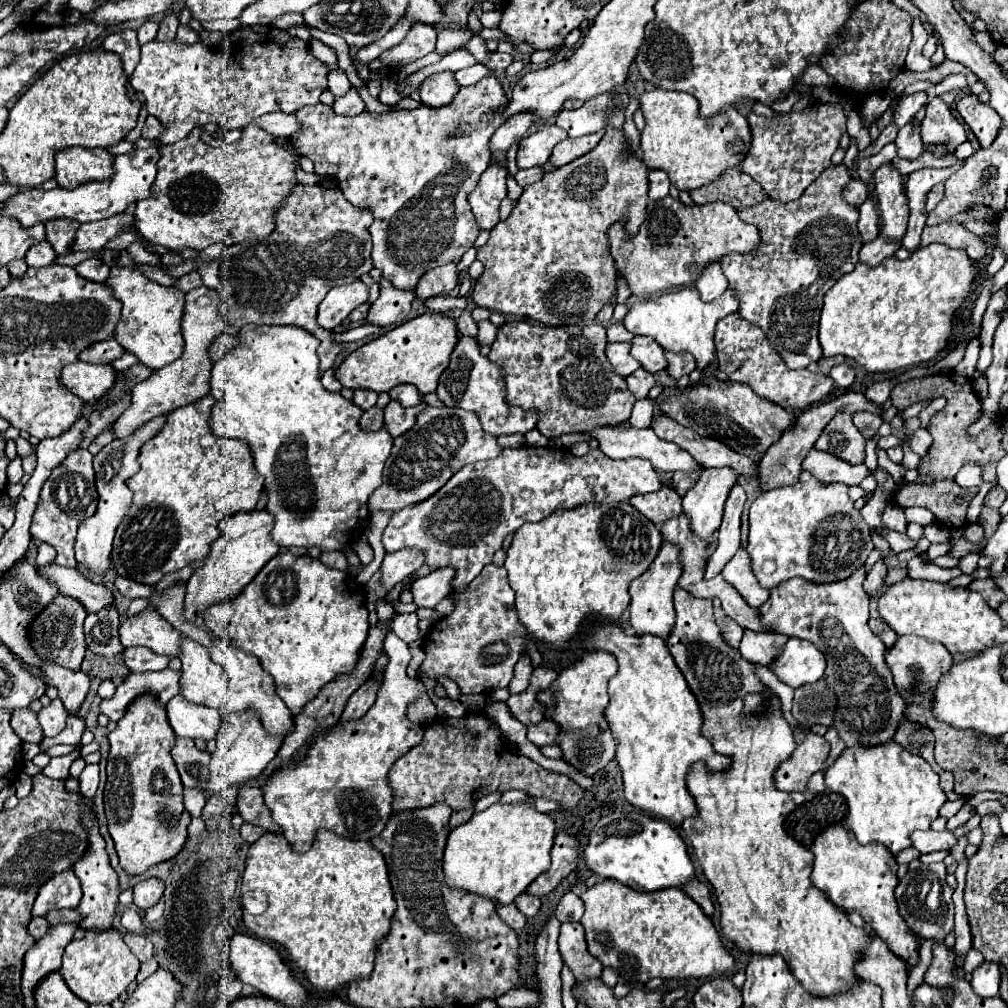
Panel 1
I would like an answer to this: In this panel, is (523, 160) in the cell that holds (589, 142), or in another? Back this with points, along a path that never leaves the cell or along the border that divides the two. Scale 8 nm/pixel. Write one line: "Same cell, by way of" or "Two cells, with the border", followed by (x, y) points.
Two cells, with the border (549, 161), (550, 155), (552, 154), (554, 147), (558, 145), (558, 143), (564, 142), (564, 139), (567, 139), (568, 137)

